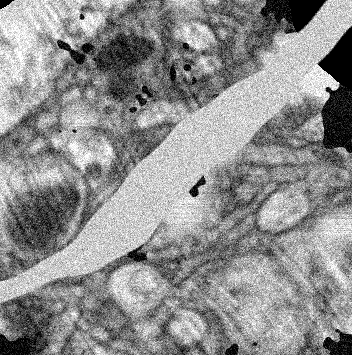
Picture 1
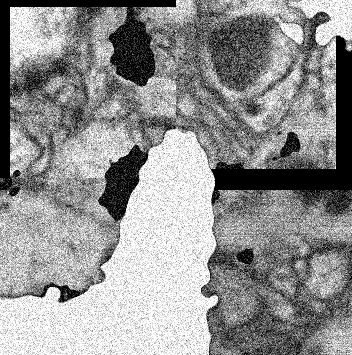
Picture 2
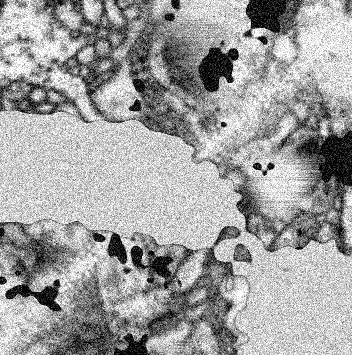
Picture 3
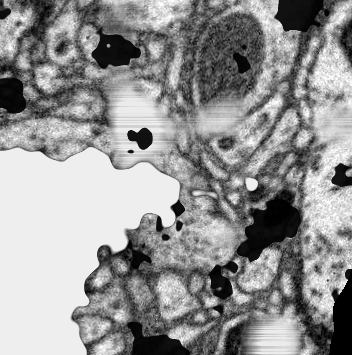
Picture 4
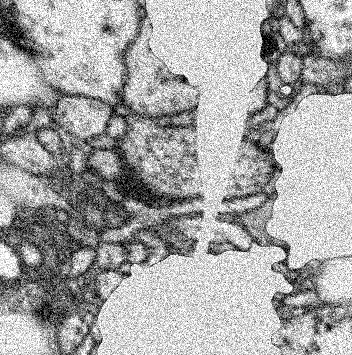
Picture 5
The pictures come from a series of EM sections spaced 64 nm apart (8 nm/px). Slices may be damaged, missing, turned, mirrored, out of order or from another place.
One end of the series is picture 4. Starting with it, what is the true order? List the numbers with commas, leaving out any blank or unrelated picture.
4, 2, 5, 1, 3

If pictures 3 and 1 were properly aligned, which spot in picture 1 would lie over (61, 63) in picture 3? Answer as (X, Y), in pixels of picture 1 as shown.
(123, 354)

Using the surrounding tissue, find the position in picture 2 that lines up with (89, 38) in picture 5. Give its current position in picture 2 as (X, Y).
(40, 235)

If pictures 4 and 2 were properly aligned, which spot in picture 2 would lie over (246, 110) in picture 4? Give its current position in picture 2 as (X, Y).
(269, 84)

